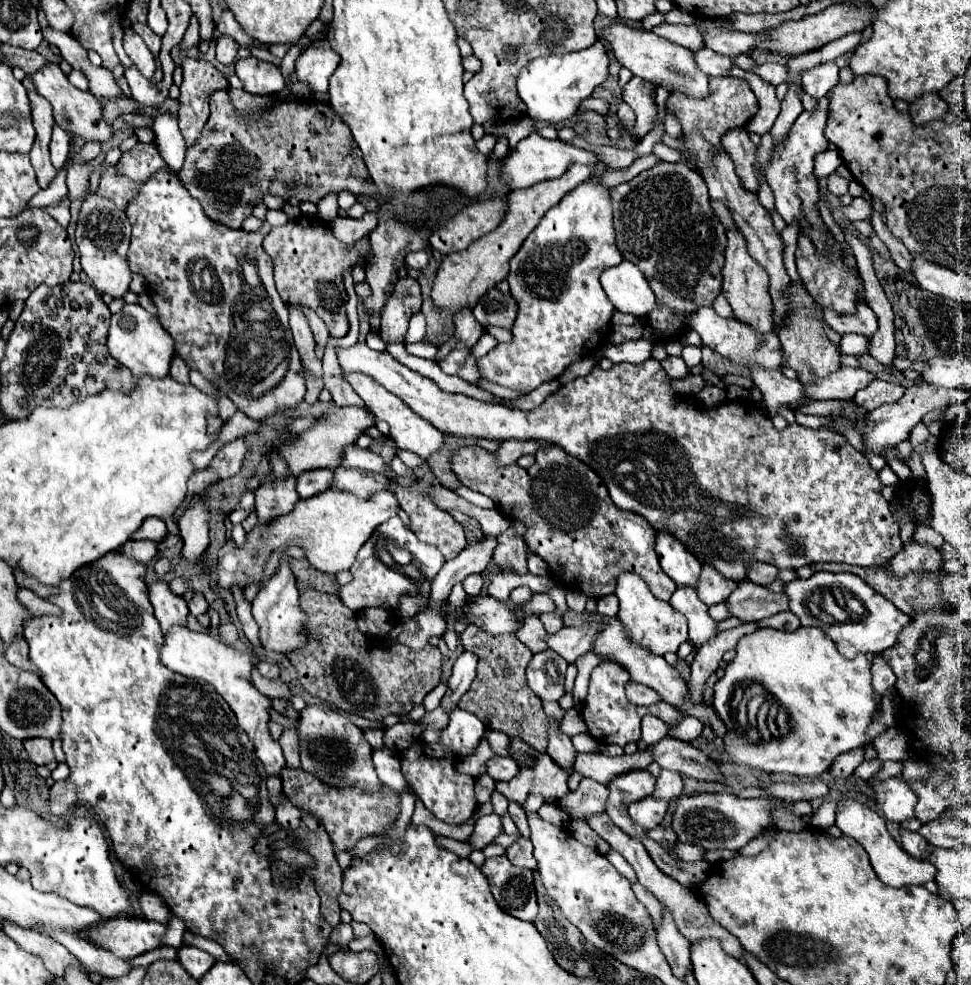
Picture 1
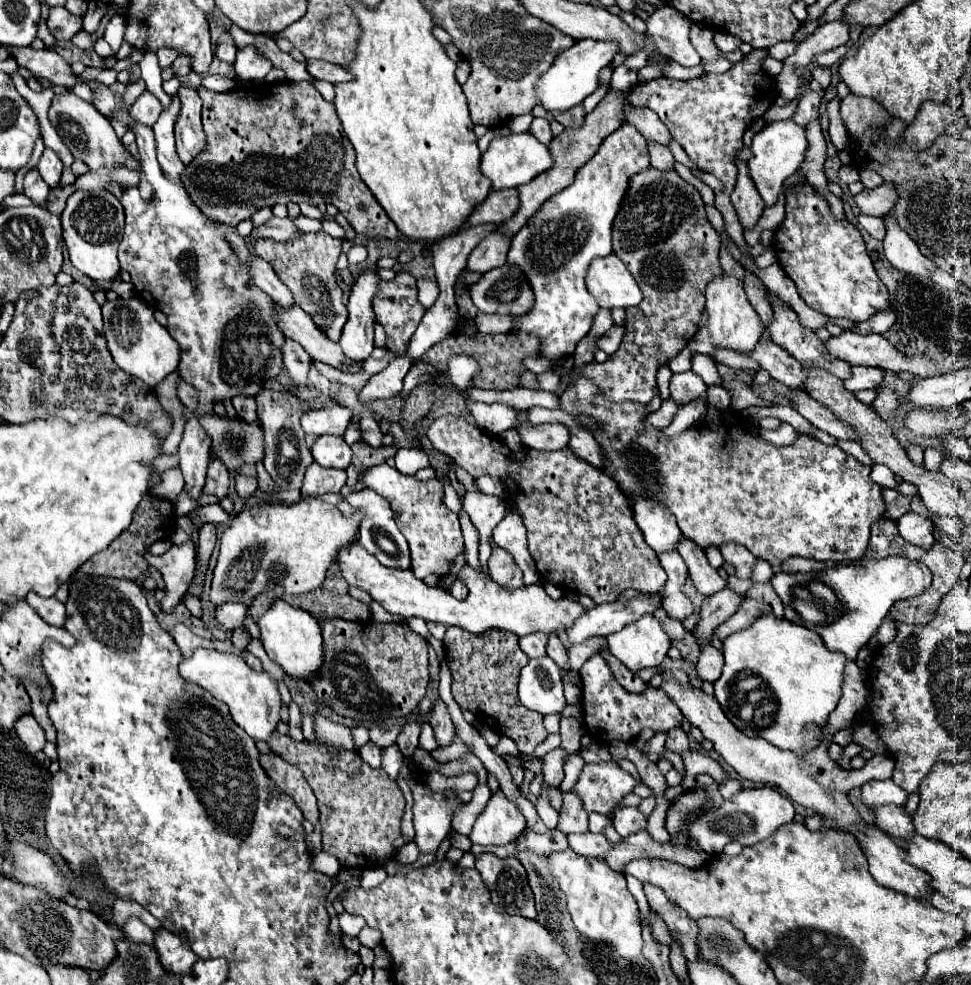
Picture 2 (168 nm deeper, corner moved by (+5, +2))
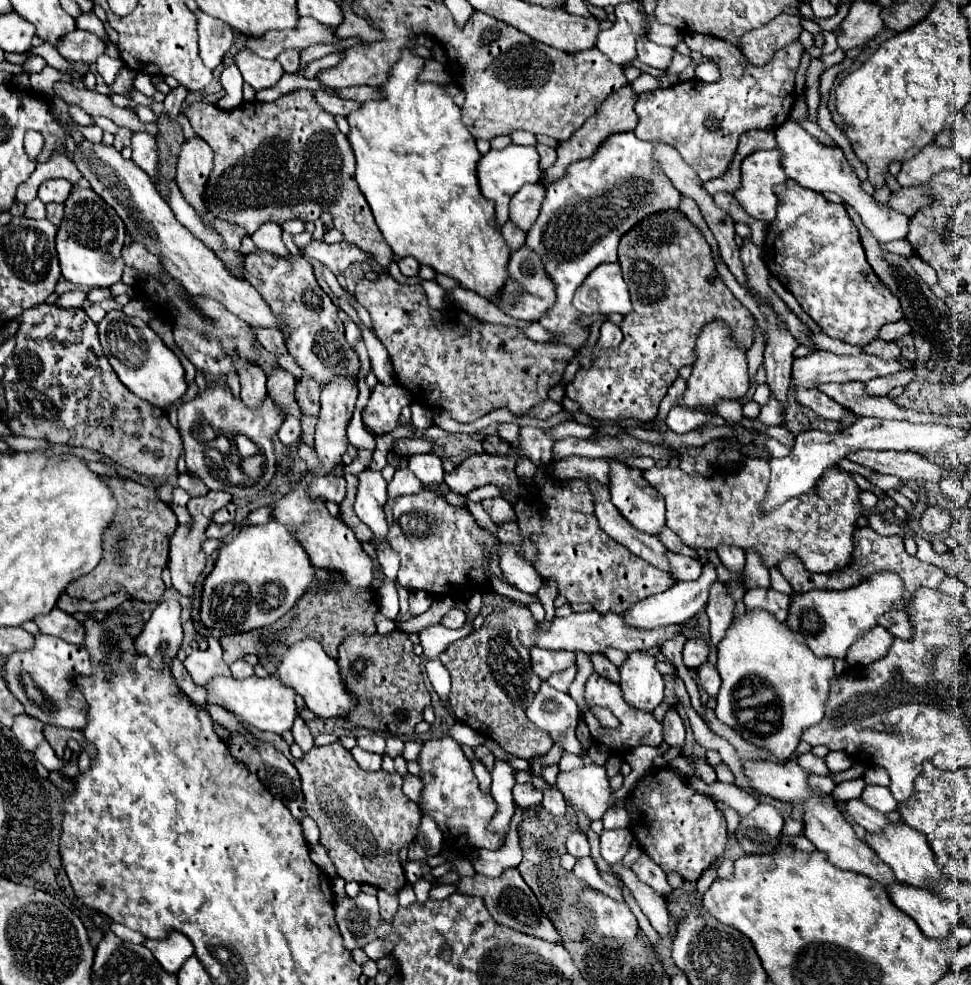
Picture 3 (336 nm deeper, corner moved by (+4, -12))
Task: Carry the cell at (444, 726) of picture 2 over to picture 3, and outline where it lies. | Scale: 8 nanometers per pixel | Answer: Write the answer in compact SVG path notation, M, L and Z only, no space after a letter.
M449 736L433 738L423 744L417 762L421 764L421 780L425 782L419 802L421 812L435 818L445 836L447 846L453 846L455 850L497 850L501 846L501 838L487 832L487 824L495 814L495 802L491 796L479 790L479 782L471 770L471 762L465 758L461 746Z

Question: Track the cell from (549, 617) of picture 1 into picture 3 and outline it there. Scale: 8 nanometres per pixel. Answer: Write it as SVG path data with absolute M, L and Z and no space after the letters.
M573 664L573 668L567 668L565 672L557 672L557 674L553 674L547 682L549 682L553 688L557 688L557 690L567 692L569 684L571 684L571 682L573 682L573 678L575 678L575 672L577 672L577 666Z

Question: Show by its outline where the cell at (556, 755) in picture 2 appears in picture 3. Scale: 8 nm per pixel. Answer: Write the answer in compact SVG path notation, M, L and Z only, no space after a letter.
M557 784L547 786L547 788L543 790L543 802L541 802L541 806L543 806L543 808L549 812L549 814L553 814L555 818L565 816L567 804L565 804L563 794L561 794L561 790L557 788Z

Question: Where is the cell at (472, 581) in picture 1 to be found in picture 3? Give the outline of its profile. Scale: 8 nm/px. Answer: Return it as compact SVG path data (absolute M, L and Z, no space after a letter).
M453 608L453 610L449 610L449 612L443 616L441 624L447 626L447 628L461 628L461 626L465 624L465 612L459 610L459 608Z

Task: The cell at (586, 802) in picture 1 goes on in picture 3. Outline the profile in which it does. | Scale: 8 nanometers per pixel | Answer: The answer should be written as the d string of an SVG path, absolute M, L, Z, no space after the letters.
M571 832L567 836L567 852L577 856L577 858L583 858L583 856L589 856L589 842L587 842L587 836L581 834L581 832Z

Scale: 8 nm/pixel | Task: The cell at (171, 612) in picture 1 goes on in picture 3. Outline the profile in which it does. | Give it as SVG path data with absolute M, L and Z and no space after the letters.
M199 619L194 621L194 627L198 633L207 638L209 648L207 648L205 652L203 652L203 650L193 650L193 652L185 658L185 662L183 662L183 666L185 666L185 670L191 674L193 682L199 684L199 686L203 686L203 684L205 684L209 678L213 678L213 676L231 676L229 666L223 662L223 656L221 656L221 654L223 654L221 644L201 625Z

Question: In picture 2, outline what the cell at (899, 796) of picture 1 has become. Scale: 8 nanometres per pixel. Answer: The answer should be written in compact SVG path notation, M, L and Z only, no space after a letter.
M870 780L862 786L862 802L868 808L880 806L880 804L896 804L904 806L908 794L896 786L892 780Z

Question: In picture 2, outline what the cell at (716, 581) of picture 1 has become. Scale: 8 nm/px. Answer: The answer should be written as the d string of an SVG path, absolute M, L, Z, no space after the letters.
M680 536L678 552L688 566L688 574L698 592L702 592L704 596L712 596L718 590L726 588L726 580L716 572L716 568L708 564L708 558L700 546L690 542L686 536Z

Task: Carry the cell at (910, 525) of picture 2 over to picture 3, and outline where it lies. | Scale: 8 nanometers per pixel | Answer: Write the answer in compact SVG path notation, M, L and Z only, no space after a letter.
M929 506L923 514L923 518L919 520L919 528L925 534L939 534L941 530L945 530L951 522L951 516L943 510L939 510L937 506Z

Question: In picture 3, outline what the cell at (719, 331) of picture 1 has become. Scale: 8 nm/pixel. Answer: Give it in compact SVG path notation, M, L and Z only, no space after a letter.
M791 384L791 386L795 388L797 402L811 408L815 414L823 418L831 418L831 420L843 420L843 416L847 414L847 410L841 404L821 394L817 388L797 388L797 384Z

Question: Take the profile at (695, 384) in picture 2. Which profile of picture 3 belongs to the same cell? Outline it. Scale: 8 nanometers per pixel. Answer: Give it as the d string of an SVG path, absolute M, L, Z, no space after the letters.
M675 406L671 408L669 416L667 416L667 426L669 430L677 432L677 434L685 434L701 424L707 424L715 418L715 412L697 412L697 408L681 408Z

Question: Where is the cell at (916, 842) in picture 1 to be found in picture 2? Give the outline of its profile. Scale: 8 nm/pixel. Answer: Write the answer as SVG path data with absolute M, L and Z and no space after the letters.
M882 804L874 808L874 816L876 816L874 824L896 840L906 840L914 832L912 818L908 816L904 806Z

